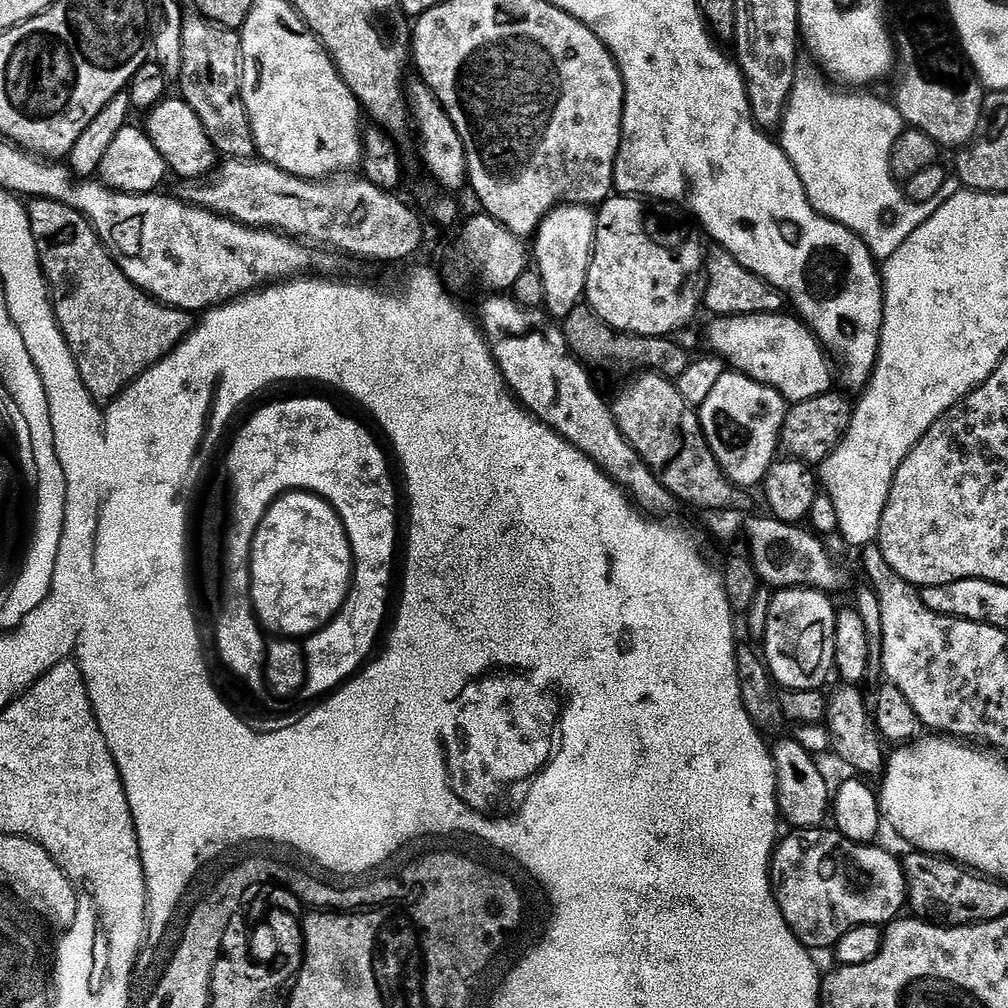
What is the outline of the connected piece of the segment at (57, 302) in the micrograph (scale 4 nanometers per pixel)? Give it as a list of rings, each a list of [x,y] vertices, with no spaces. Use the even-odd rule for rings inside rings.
[[[47,199],[27,201],[26,207],[36,250],[40,254],[40,267],[44,270],[44,279],[50,293],[52,311],[56,314],[56,323],[60,325],[60,332],[68,349],[72,351],[88,393],[97,402],[111,402],[124,391],[124,376],[138,377],[156,365],[152,360],[152,320],[156,320],[160,328],[164,328],[164,324],[168,324],[168,328],[176,328],[176,336],[184,336],[184,324],[194,324],[194,320],[189,313],[161,304],[143,292],[137,284],[130,282],[84,213],[75,211],[63,199]]]

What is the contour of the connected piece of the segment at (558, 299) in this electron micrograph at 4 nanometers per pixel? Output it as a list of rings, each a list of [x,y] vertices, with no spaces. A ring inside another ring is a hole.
[[[561,204],[551,214],[544,217],[540,227],[534,233],[536,240],[536,252],[534,248],[534,260],[538,265],[538,271],[544,287],[544,303],[547,315],[552,318],[569,316],[576,308],[581,307],[586,293],[584,287],[588,281],[588,271],[592,261],[592,243],[596,237],[596,212],[591,207],[582,204]]]

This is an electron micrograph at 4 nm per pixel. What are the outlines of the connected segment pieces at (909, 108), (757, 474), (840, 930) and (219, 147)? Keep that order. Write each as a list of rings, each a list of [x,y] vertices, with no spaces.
[[[909,67],[903,73],[904,81],[900,84],[900,89],[896,92],[894,103],[897,110],[902,114],[905,125],[909,129],[917,132],[925,132],[931,140],[936,141],[937,145],[948,148],[963,149],[972,143],[976,138],[976,131],[980,128],[980,116],[984,113],[985,89],[979,83],[973,82],[963,88],[962,85],[956,84],[951,88],[948,84],[939,84],[936,80],[927,80],[925,73],[918,68]]]
[[[728,370],[722,378],[718,378],[710,398],[706,398],[706,402],[699,405],[698,415],[710,450],[716,455],[717,462],[733,484],[744,490],[749,490],[748,488],[754,487],[755,484],[756,487],[763,485],[764,475],[770,471],[777,459],[776,448],[778,452],[781,447],[780,431],[784,425],[785,411],[786,401],[780,393],[770,386],[759,384],[757,380],[751,380],[743,372]]]
[[[828,826],[789,831],[789,836],[786,837],[785,840],[783,837],[783,839],[775,845],[771,859],[770,873],[772,892],[780,907],[781,914],[784,915],[785,921],[792,932],[797,934],[808,932],[806,944],[807,947],[812,950],[815,950],[815,948],[831,949],[842,938],[842,934],[846,934],[852,929],[849,920],[846,920],[846,918],[832,916],[834,898],[842,892],[840,888],[836,888],[836,884],[832,882],[832,878],[826,876],[826,856],[822,854],[822,852],[824,852],[824,838],[829,836],[832,831],[833,829]]]
[[[189,19],[184,26],[185,62],[178,77],[179,95],[190,106],[190,110],[194,110],[194,114],[198,114],[198,118],[202,122],[202,126],[208,131],[208,136],[211,138],[217,153],[224,155],[225,152],[225,157],[247,161],[249,158],[255,157],[257,151],[256,141],[252,139],[252,123],[248,117],[244,100],[240,96],[242,61],[238,51],[237,37],[231,31],[213,26],[207,19],[195,19],[192,21]]]

